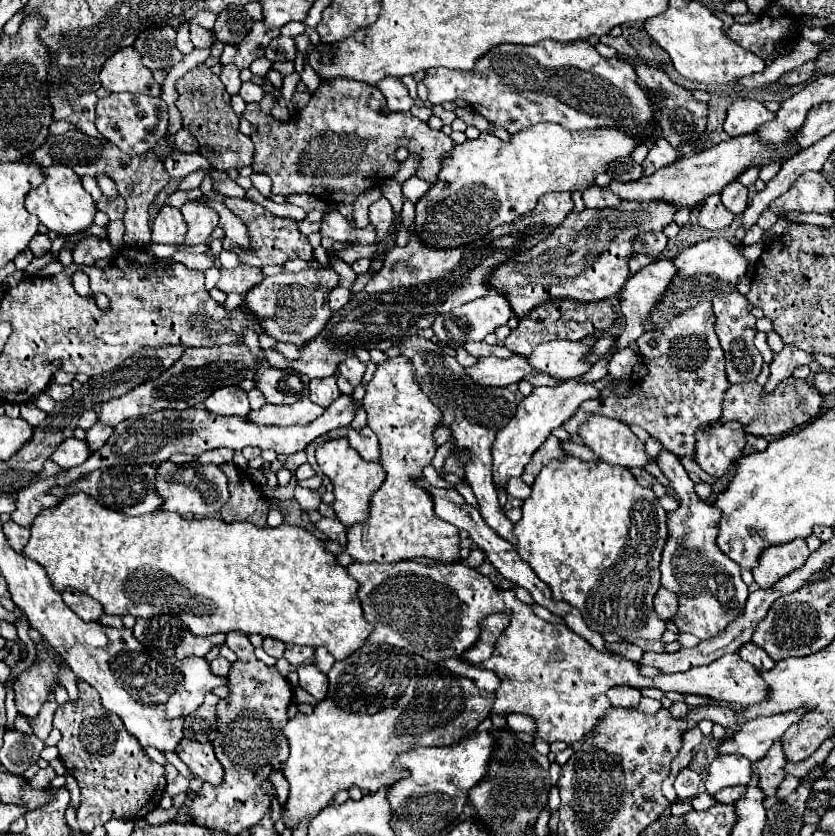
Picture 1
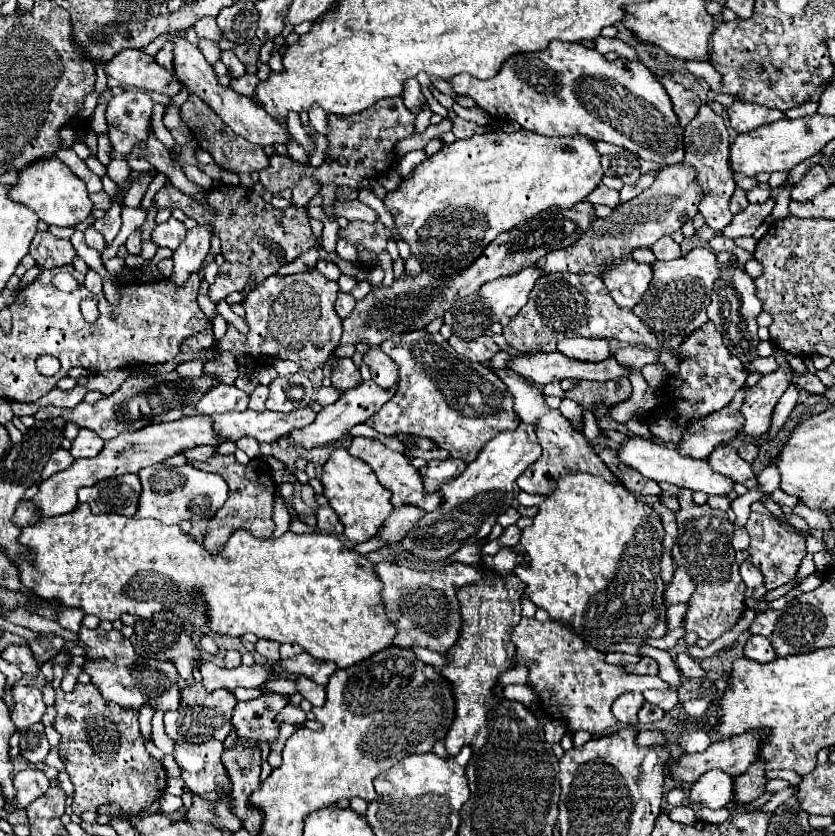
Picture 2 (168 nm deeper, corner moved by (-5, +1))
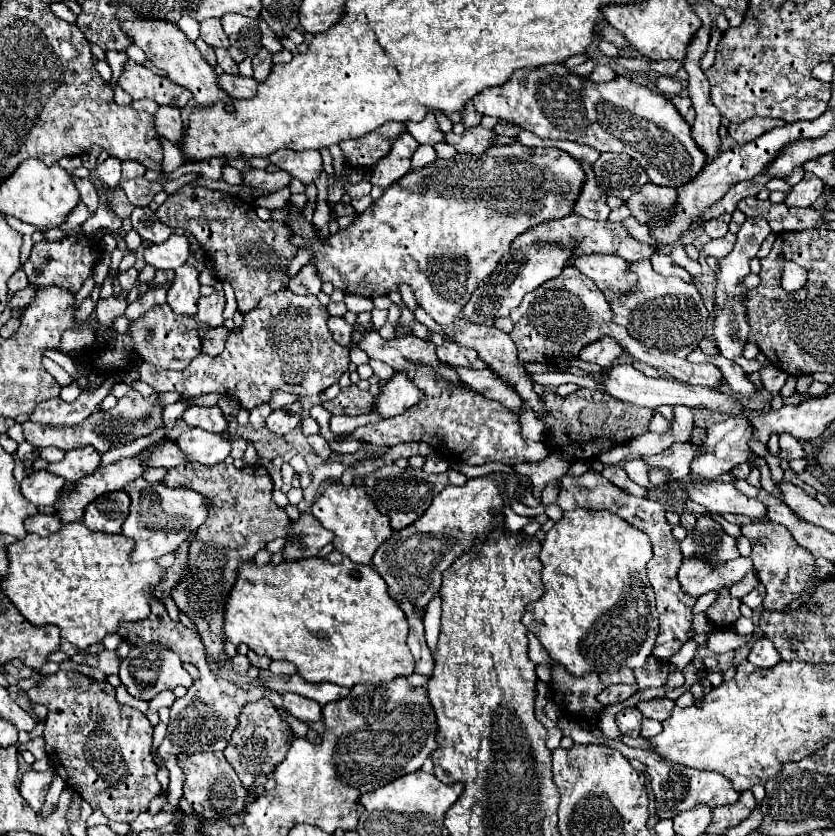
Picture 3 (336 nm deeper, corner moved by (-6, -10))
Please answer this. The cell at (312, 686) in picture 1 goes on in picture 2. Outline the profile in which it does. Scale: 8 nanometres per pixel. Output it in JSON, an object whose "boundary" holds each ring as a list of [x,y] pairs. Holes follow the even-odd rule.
{"boundary":[[[298,678],[296,690],[302,694],[304,700],[308,700],[312,706],[322,706],[326,700],[324,686],[318,686],[316,682],[310,682],[310,678]]]}

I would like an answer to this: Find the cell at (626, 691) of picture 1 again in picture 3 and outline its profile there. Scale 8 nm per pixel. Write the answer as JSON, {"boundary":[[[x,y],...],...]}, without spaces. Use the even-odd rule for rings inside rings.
{"boundary":[[[625,707],[617,713],[617,727],[623,735],[629,735],[629,737],[639,737],[641,733],[641,711],[637,707]]]}

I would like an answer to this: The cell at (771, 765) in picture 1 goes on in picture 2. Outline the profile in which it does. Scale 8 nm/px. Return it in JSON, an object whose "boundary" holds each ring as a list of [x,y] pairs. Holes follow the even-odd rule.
{"boundary":[[[754,762],[750,770],[746,770],[746,774],[734,778],[734,800],[730,802],[730,806],[748,804],[756,800],[758,796],[764,794],[764,784],[766,784],[764,766],[762,762]]]}

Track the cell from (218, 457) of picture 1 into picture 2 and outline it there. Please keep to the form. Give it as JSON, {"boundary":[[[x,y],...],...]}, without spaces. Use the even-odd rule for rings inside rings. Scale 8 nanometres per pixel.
{"boundary":[[[194,446],[194,448],[182,450],[182,454],[186,456],[186,460],[204,460],[204,458],[210,458],[214,450],[216,450],[214,446]]]}

